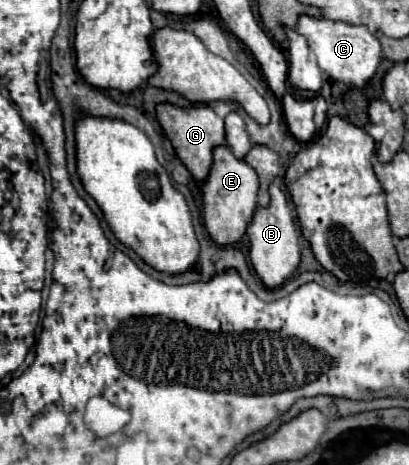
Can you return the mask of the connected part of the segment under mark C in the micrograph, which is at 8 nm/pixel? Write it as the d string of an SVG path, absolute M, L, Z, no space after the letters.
M301 16L297 22L297 32L305 36L311 52L317 58L319 68L333 80L339 80L353 88L363 88L375 76L381 62L381 44L367 28L333 22L327 18Z

